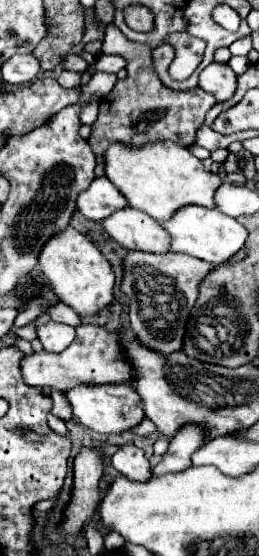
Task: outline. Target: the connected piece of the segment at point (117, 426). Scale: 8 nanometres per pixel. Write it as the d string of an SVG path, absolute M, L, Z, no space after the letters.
M78 384L70 390L66 390L64 398L68 400L72 414L78 418L78 422L100 434L126 432L144 418L142 402L140 402L136 390L132 390L132 386L128 386L128 384L102 384L102 386Z

